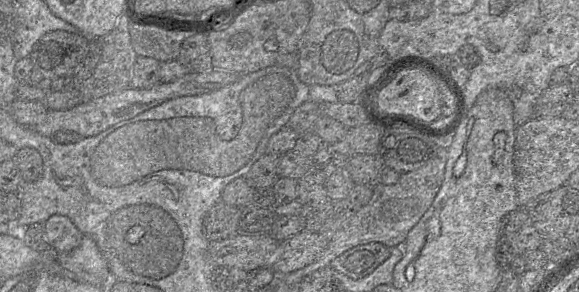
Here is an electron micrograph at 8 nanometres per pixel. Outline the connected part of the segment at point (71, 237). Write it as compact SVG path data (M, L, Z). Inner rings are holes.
M54 215L43 226L50 247L57 254L69 253L81 243L83 234L66 216Z

